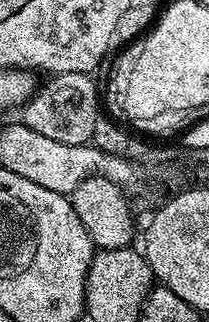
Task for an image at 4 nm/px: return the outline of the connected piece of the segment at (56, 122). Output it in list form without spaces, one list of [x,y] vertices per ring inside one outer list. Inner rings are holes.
[[[59,72],[48,77],[40,85],[33,97],[20,109],[20,123],[31,130],[63,142],[66,146],[79,146],[92,141],[95,122],[99,119],[97,112],[97,84],[94,77],[87,72]]]

